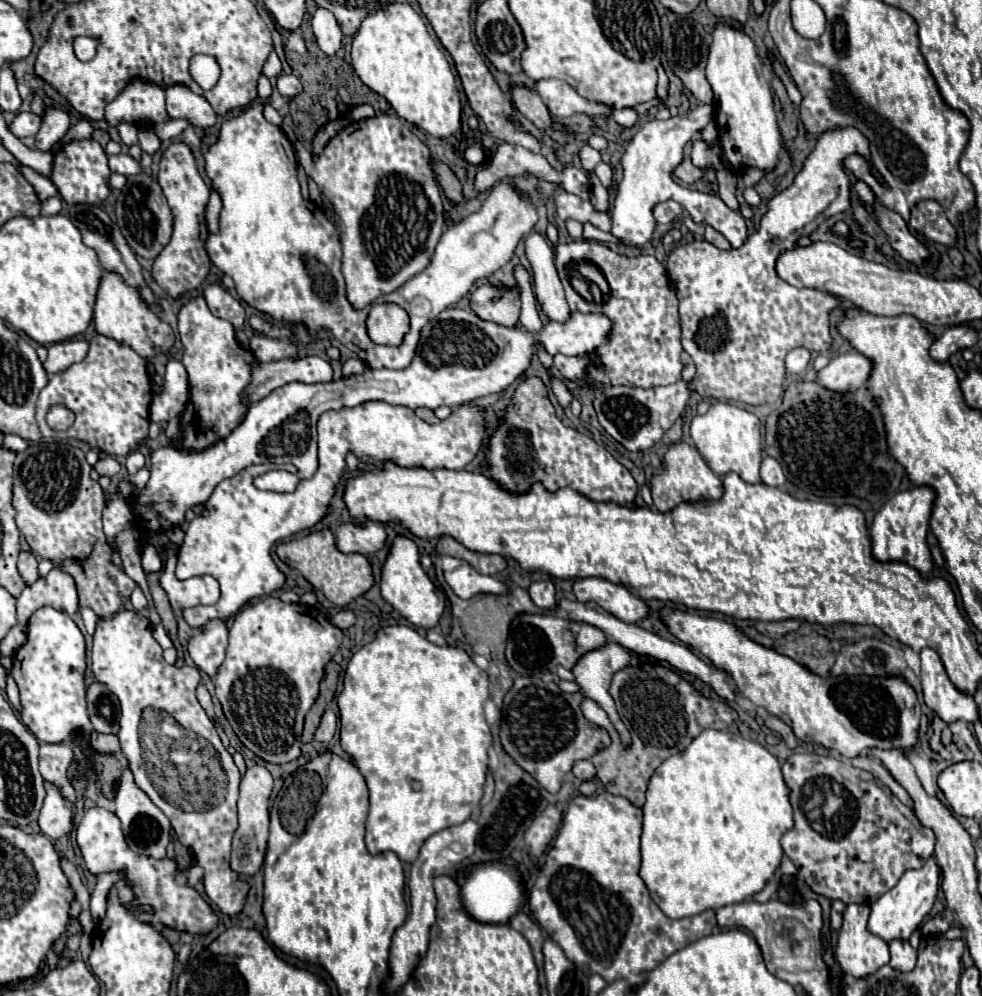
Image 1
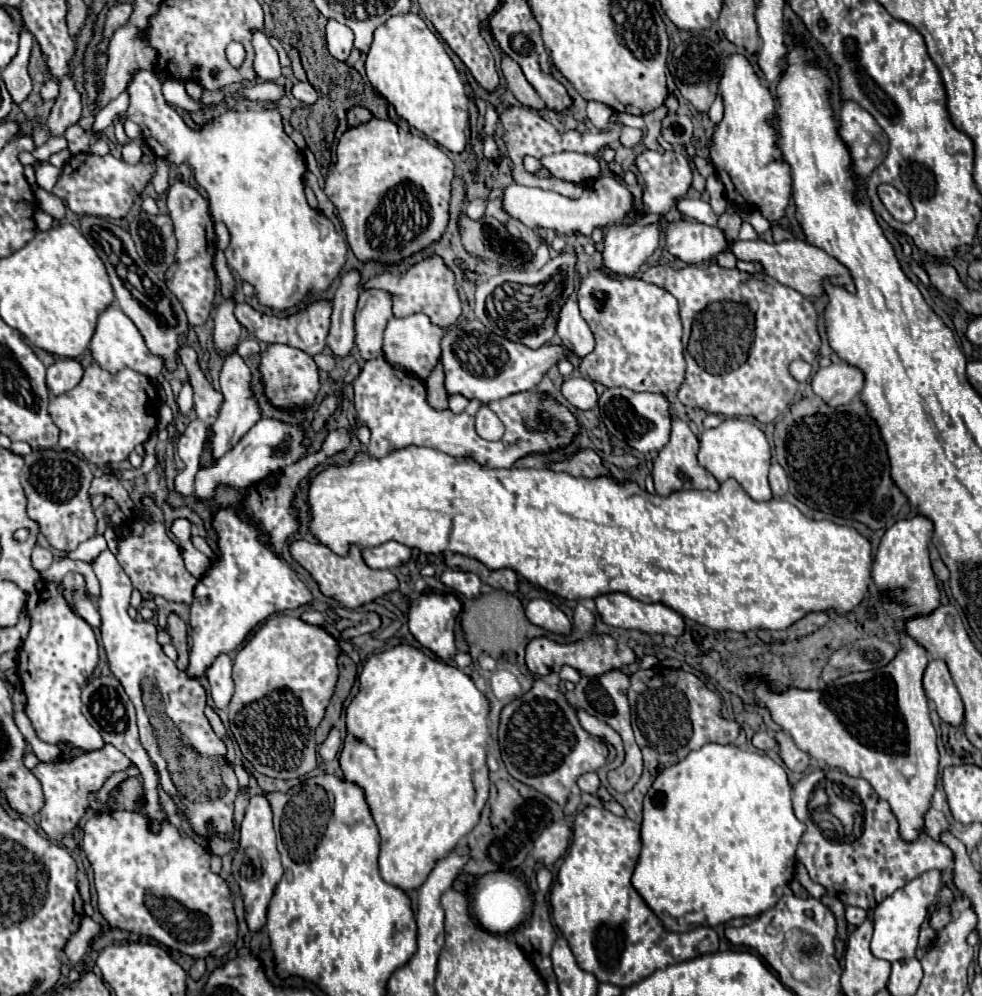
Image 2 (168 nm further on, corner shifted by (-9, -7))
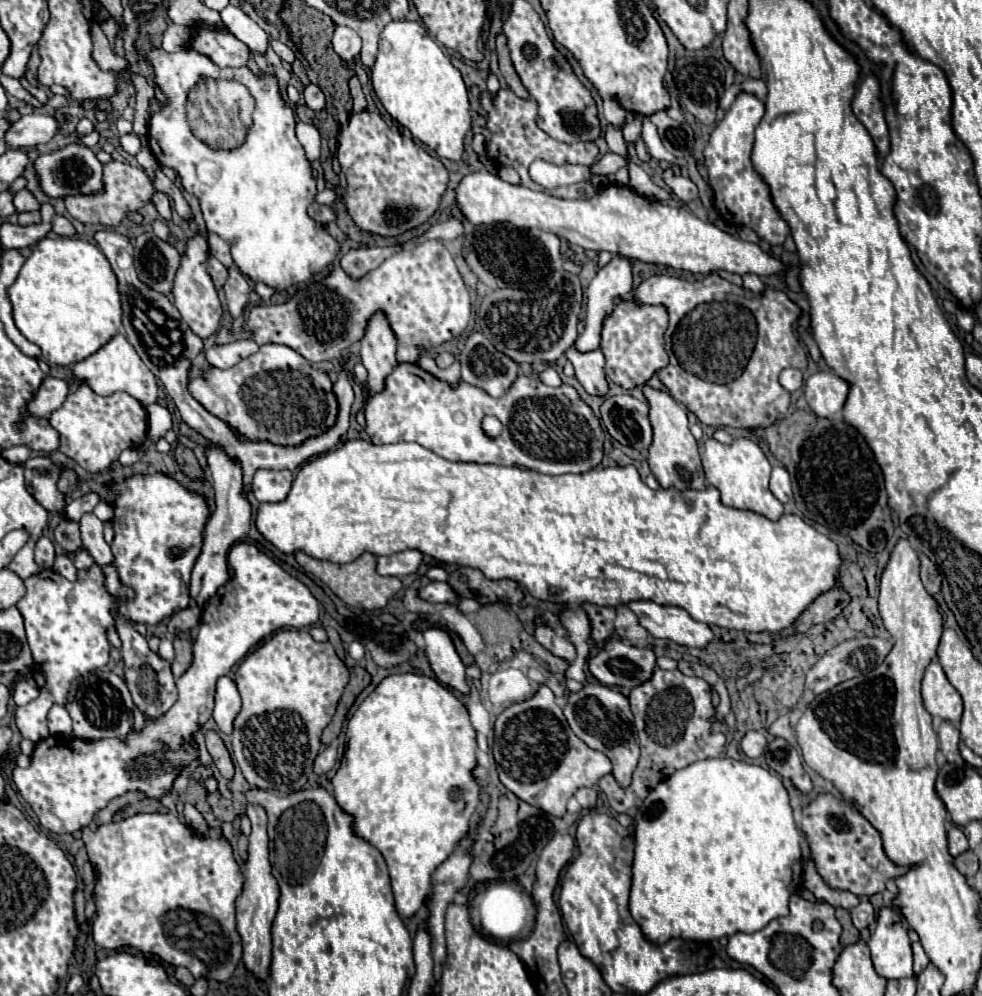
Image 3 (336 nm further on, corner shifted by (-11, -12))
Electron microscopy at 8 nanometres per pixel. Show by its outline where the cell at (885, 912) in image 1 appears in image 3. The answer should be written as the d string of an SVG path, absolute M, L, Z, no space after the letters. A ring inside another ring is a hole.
M882 908L876 932L868 942L874 968L886 980L912 976L910 938L900 920L902 916L894 908Z

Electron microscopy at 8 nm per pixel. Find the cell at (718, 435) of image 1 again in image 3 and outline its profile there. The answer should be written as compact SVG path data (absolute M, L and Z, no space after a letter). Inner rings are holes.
M710 438L704 442L702 466L704 466L708 484L712 484L714 488L720 490L722 504L726 504L730 508L740 508L740 510L750 510L750 512L762 514L774 522L784 514L782 504L774 498L774 494L768 488L772 466L754 440L736 438L732 446L724 446L718 440Z

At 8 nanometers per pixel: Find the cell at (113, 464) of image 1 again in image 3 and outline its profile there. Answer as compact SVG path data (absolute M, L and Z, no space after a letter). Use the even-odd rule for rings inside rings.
M92 492L92 494L84 494L84 496L76 498L76 500L72 500L70 504L66 504L66 508L64 508L64 518L70 520L70 522L78 522L80 516L86 514L86 512L92 512L98 502L100 502L98 494L94 494L94 492Z

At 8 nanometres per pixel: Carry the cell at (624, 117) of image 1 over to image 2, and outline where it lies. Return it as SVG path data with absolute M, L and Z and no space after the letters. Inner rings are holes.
M622 127L622 133L620 133L620 143L624 147L632 147L636 143L640 143L644 137L644 131L642 129L634 129L634 127Z

